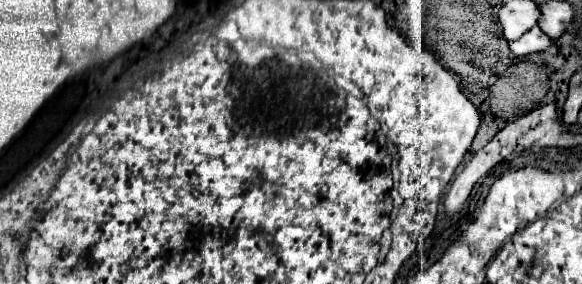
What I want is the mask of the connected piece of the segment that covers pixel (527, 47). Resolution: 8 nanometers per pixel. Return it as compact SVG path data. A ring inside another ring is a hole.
M534 26L532 30L524 32L516 42L508 42L512 54L516 56L526 56L526 54L534 54L534 52L542 52L550 46L550 38L538 28Z

